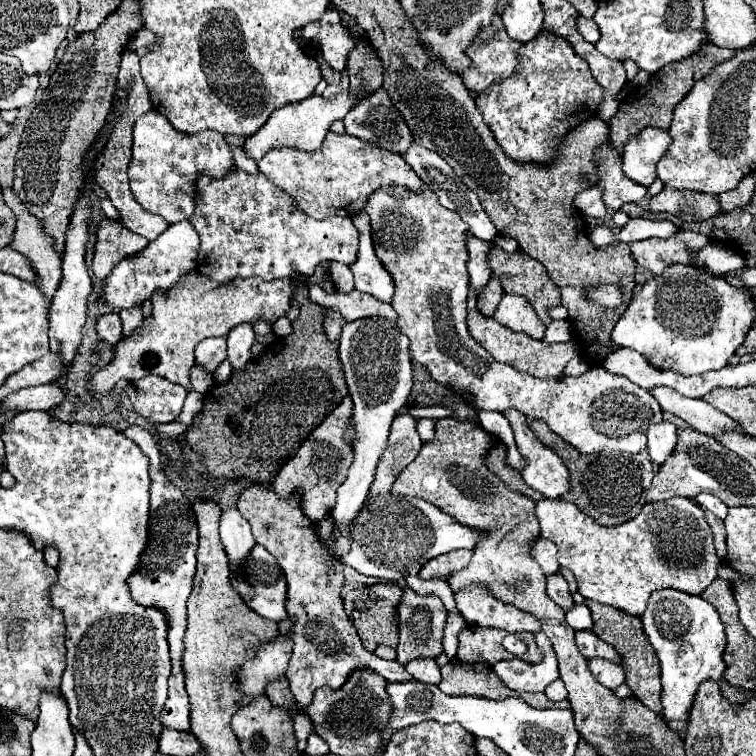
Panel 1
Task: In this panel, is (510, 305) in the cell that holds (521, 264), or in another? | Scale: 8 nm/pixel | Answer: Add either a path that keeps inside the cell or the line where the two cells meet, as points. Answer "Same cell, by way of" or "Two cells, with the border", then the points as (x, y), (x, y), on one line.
Two cells, with the border (505, 293), (525, 298), (535, 310), (538, 318), (547, 327)

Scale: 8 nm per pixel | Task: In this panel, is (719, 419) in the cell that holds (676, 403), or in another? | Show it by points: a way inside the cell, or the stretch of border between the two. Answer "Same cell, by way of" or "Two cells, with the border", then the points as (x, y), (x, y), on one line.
Same cell, by way of (698, 411)

